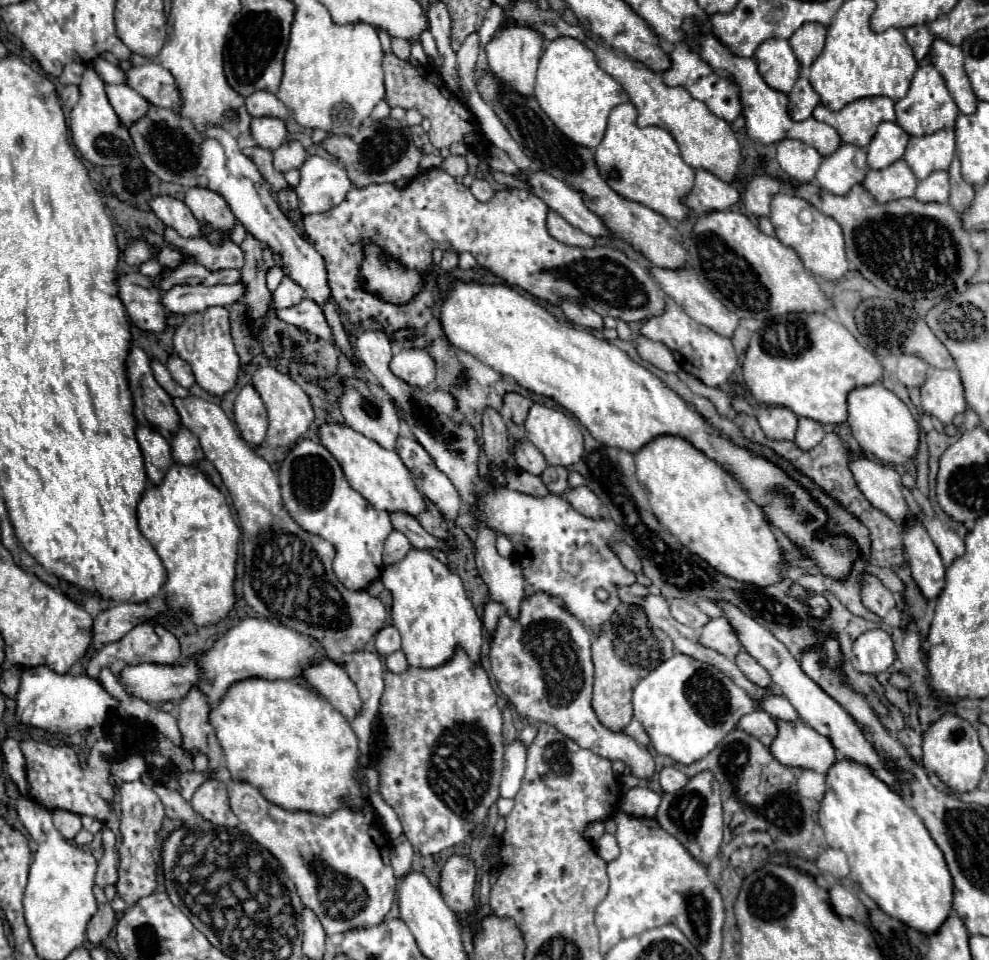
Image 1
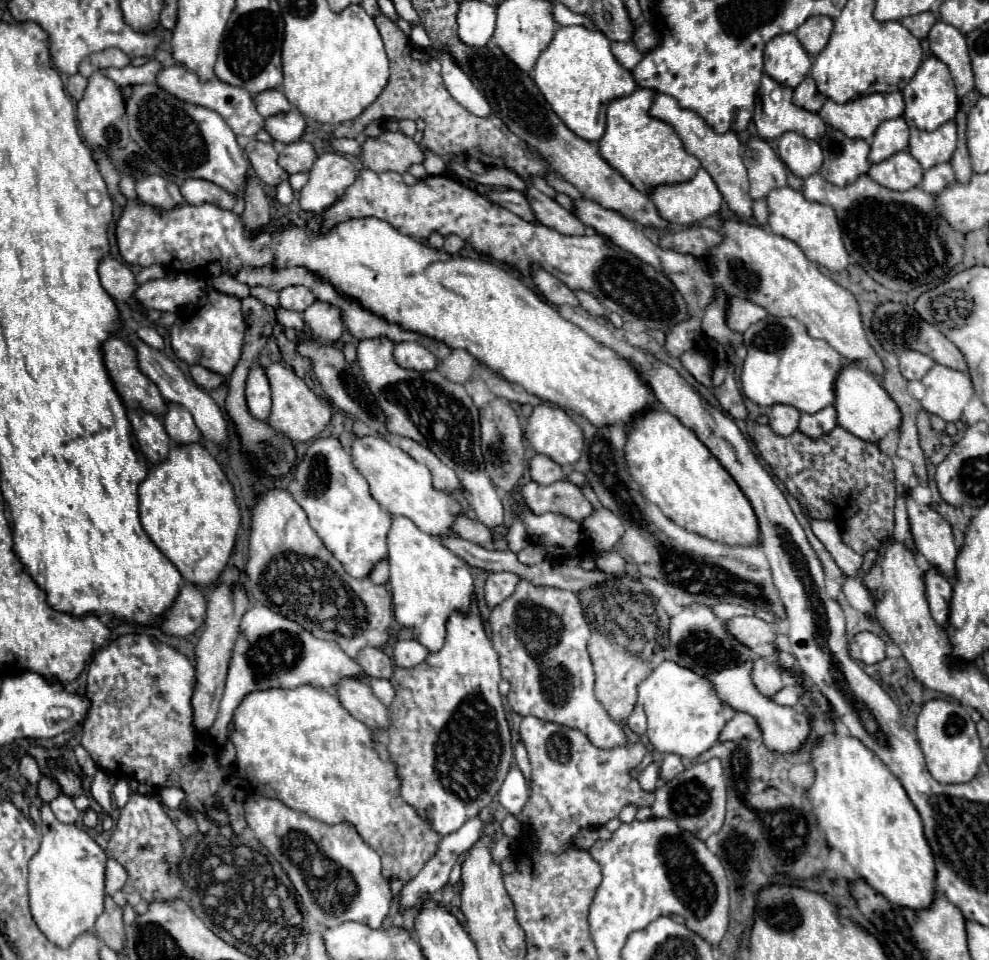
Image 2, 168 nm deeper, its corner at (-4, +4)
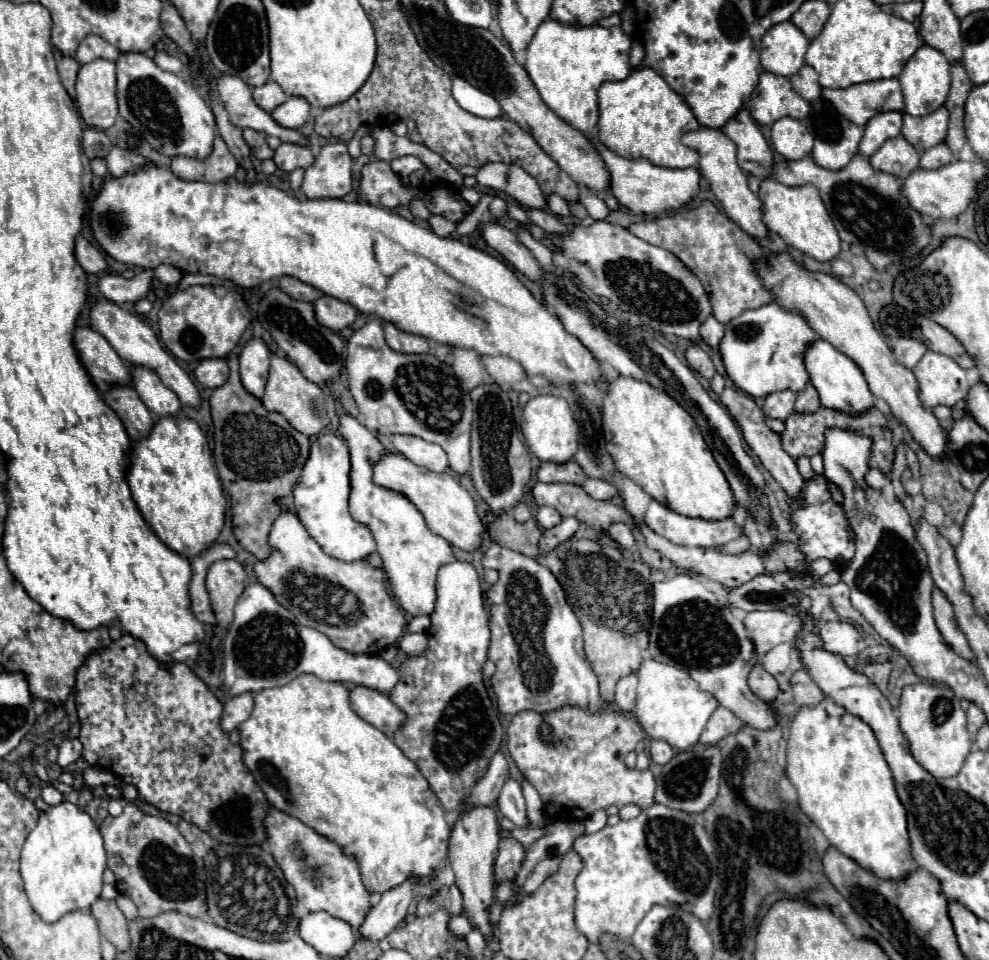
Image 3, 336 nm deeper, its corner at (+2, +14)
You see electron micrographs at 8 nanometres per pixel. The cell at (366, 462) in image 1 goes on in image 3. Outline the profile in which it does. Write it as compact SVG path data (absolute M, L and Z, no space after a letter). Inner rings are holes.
M388 454L374 464L374 480L380 486L406 494L416 504L416 508L420 508L428 528L434 534L442 536L446 542L450 542L450 546L466 552L474 552L482 546L486 526L476 512L474 498L466 488L460 486L460 482L452 474L446 474L446 472L434 474L424 468L418 468L410 460L404 460L404 456L400 454Z

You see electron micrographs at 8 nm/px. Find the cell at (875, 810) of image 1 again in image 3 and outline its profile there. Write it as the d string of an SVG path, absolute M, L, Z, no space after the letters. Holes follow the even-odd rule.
M826 696L816 706L802 706L792 718L788 732L786 776L798 792L800 810L824 832L834 848L856 860L862 868L876 872L876 876L900 880L904 872L910 872L914 868L914 862L908 852L906 812L896 796L890 768L874 738L872 728L858 716L848 714L830 696Z

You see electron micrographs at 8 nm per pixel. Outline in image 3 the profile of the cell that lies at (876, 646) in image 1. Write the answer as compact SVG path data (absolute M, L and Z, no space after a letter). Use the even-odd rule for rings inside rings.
M822 622L816 626L816 630L818 638L822 640L822 648L832 654L850 656L864 650L860 632L848 622Z

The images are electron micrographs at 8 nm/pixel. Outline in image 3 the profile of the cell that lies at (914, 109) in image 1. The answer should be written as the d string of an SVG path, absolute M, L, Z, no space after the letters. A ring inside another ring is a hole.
M920 46L916 50L916 54L904 64L902 74L898 76L900 84L902 84L902 92L904 92L904 112L912 114L912 116L926 116L930 112L934 112L938 106L944 104L948 90L950 90L950 62L946 60L946 56L932 48L932 46Z

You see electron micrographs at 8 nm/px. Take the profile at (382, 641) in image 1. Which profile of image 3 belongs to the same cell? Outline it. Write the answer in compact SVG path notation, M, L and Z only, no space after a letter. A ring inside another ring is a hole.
M414 616L408 622L408 630L410 632L426 632L430 628L430 618L428 616Z

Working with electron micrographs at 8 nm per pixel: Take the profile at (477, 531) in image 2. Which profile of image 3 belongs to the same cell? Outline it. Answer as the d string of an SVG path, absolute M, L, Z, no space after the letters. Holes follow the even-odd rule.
M510 514L500 516L500 520L494 518L494 522L490 526L492 540L500 540L500 544L504 544L506 548L512 548L512 550L516 550L520 554L526 554L526 556L538 560L542 566L550 568L550 572L556 576L556 580L560 582L560 586L566 592L568 604L572 606L574 614L578 616L578 620L580 620L580 624L584 628L584 648L586 648L586 656L588 656L588 660L592 664L592 670L598 676L600 696L606 702L612 702L614 700L616 680L620 676L626 676L628 672L638 670L640 664L642 664L642 650L648 648L648 624L650 624L650 614L652 614L650 566L644 564L644 562L626 560L622 556L622 552L618 548L614 548L614 546L602 546L602 544L598 544L594 540L576 540L576 538L556 546L548 554L540 554L538 540L540 540L542 532L544 530L536 524L534 518L520 524Z

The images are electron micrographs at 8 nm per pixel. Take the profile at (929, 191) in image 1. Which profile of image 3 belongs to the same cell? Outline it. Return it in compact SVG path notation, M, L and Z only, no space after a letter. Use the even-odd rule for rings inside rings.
M938 144L938 146L922 152L920 168L940 168L944 164L950 164L952 160L954 160L954 154L950 152L950 148L946 144Z

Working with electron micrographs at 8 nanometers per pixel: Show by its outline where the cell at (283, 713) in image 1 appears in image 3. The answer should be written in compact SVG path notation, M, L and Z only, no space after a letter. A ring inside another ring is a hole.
M304 674L298 676L296 680L292 680L286 686L280 688L268 688L268 690L260 690L254 698L254 710L252 716L240 724L240 746L244 750L244 764L248 766L248 770L252 772L252 776L256 778L256 782L260 784L260 788L264 788L264 794L268 796L268 802L276 808L276 810L284 810L284 814L298 818L300 822L304 822L306 826L310 826L316 834L328 838L330 842L338 844L342 848L342 852L346 856L354 856L358 862L358 870L360 870L360 878L362 884L366 886L366 890L384 894L396 886L400 886L402 882L406 882L408 878L416 878L418 882L426 882L432 884L436 878L436 872L444 868L446 860L448 860L448 836L450 836L450 826L446 822L446 812L438 800L438 796L432 792L432 788L428 786L428 780L420 774L418 766L406 758L402 754L402 750L392 742L392 738L388 738L386 734L382 734L378 728L374 728L372 724L368 724L366 720L362 720L350 706L350 690L342 684L342 682L324 682L312 674Z

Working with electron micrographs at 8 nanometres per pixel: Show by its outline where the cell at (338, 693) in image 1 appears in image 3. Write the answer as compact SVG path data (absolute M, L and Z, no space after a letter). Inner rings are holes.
M356 686L350 692L350 702L360 718L376 726L388 738L392 738L406 720L406 714L386 694L366 686Z

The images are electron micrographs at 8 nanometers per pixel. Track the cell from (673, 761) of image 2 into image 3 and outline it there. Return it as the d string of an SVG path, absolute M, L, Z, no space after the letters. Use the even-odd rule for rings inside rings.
M650 740L650 760L654 764L662 764L664 766L668 760L672 760L672 756L674 756L674 750L672 750L672 746L668 742Z

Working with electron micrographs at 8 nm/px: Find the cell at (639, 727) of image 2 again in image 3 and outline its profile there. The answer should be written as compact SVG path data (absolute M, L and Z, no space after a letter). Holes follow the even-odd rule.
M636 672L626 674L618 680L616 684L616 704L620 710L632 710L636 704L636 684L638 684L638 676Z

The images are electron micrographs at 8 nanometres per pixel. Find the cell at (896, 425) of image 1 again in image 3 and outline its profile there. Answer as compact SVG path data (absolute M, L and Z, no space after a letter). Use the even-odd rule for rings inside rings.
M818 338L804 352L804 366L808 370L810 382L820 394L820 402L826 408L840 408L840 412L860 412L860 408L868 408L874 404L874 396L864 380L862 370L850 360L846 354L836 350L830 342Z

